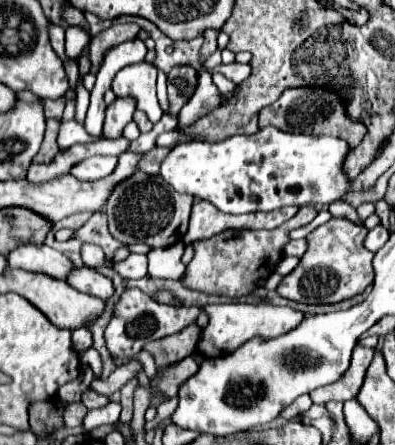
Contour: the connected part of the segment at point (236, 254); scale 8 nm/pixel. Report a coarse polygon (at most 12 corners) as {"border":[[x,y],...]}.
{"border":[[300,207],[272,231],[196,241],[182,283],[208,295],[250,295],[274,273]]}

